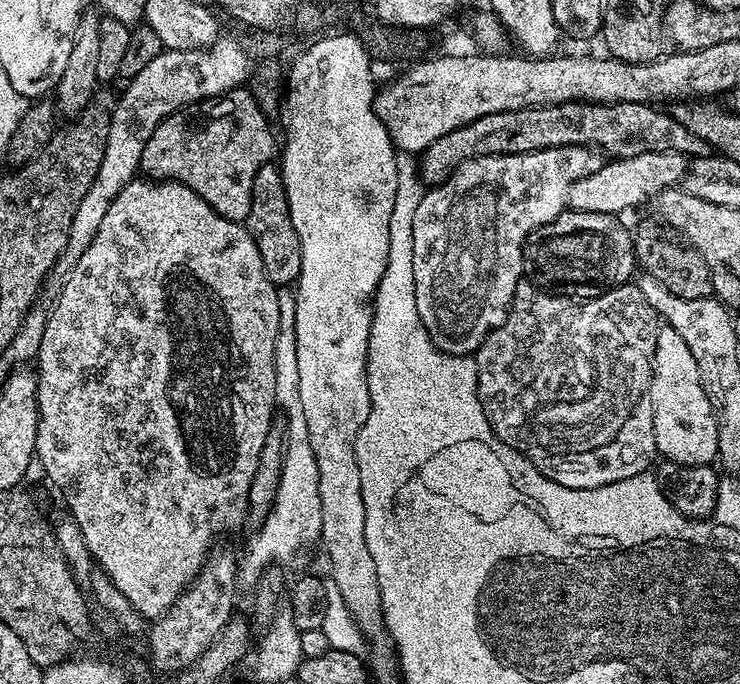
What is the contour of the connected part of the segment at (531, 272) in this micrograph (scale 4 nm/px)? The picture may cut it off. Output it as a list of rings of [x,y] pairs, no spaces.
[[[565,210],[554,222],[543,224],[529,234],[524,244],[526,276],[537,288],[553,292],[556,296],[571,296],[581,302],[593,300],[611,288],[620,288],[633,279],[632,271],[637,271],[636,246],[631,231],[624,229],[623,219],[613,214],[601,212],[577,212]]]

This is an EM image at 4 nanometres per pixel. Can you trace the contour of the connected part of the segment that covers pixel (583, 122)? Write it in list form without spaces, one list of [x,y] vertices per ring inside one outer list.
[[[571,100],[565,104],[549,104],[546,108],[523,108],[498,114],[486,114],[486,118],[478,118],[458,130],[450,130],[450,134],[442,134],[438,142],[424,149],[418,160],[420,178],[425,185],[443,184],[452,171],[464,160],[473,160],[475,156],[497,156],[498,154],[526,154],[558,146],[582,146],[587,144],[617,160],[634,158],[647,152],[684,152],[694,144],[692,133],[684,129],[671,115],[659,112],[659,107],[651,103],[631,104],[594,104],[591,100]]]

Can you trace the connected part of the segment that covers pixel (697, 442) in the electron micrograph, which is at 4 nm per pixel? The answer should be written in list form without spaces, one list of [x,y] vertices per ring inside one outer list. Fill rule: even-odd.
[[[661,327],[656,343],[656,362],[652,374],[652,409],[654,410],[654,438],[656,451],[665,461],[674,464],[712,464],[717,459],[720,447],[718,446],[718,426],[716,415],[710,406],[710,398],[700,381],[698,362],[694,362],[694,354],[690,354],[690,346],[678,335],[678,330]]]

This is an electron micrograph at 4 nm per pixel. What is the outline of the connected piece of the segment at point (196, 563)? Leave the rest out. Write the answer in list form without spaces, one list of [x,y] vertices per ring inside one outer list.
[[[134,178],[125,188],[117,194],[114,202],[110,202],[110,210],[102,217],[102,222],[98,222],[98,234],[94,234],[92,244],[78,258],[78,262],[67,273],[64,285],[60,288],[60,297],[56,300],[56,305],[48,312],[46,330],[42,334],[42,346],[34,357],[34,375],[36,378],[36,401],[38,402],[38,434],[36,435],[35,459],[38,464],[44,467],[44,472],[48,475],[48,480],[56,488],[61,488],[68,495],[68,508],[70,519],[82,530],[82,538],[88,547],[88,553],[92,555],[93,561],[104,570],[103,575],[111,581],[112,585],[132,603],[132,607],[140,613],[141,617],[159,618],[165,612],[172,609],[172,603],[180,597],[181,592],[192,583],[192,580],[199,574],[204,561],[208,559],[213,551],[215,542],[219,536],[224,536],[227,532],[232,532],[235,528],[240,528],[248,520],[248,495],[250,494],[250,482],[254,482],[254,474],[258,470],[258,462],[262,454],[262,446],[266,446],[266,438],[269,432],[273,431],[272,415],[278,412],[275,398],[275,368],[274,350],[278,335],[278,294],[277,285],[266,278],[266,270],[262,266],[262,254],[258,254],[256,239],[249,234],[247,227],[241,221],[227,220],[222,218],[222,214],[215,212],[206,201],[190,186],[179,184],[177,180],[154,180],[151,178]]]

